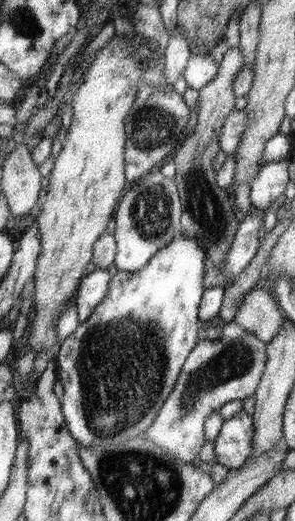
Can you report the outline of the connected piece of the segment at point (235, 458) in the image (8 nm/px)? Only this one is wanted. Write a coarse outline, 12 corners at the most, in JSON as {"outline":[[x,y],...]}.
{"outline":[[245,410],[224,420],[214,462],[233,471],[252,456],[255,433]]}

